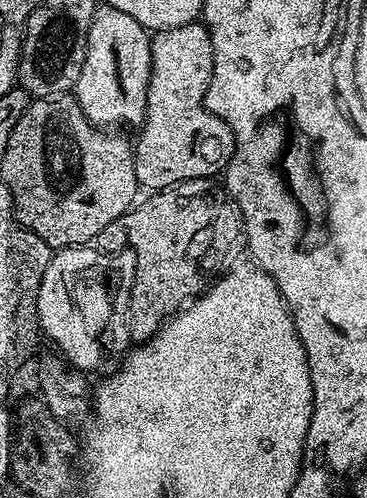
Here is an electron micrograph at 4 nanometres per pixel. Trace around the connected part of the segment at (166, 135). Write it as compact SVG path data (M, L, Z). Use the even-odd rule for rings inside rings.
M198 21L196 23L188 23L187 25L183 25L182 27L176 27L175 29L167 29L166 31L156 32L152 36L151 39L151 81L147 87L147 109L145 110L145 122L140 124L139 132L141 131L141 136L138 137L137 143L135 139L135 150L133 153L133 164L135 165L135 177L137 178L138 184L142 188L149 187L148 190L150 192L161 191L164 187L173 187L176 183L182 183L183 181L191 181L192 179L204 179L208 180L210 178L209 175L217 175L220 176L222 172L224 172L225 168L229 166L229 162L231 161L231 157L233 156L233 130L228 127L225 122L223 122L214 111L209 111L205 107L205 94L207 93L207 89L209 88L209 82L211 81L211 77L213 76L213 46L211 45L211 37L209 36L209 31L205 28L204 22Z

